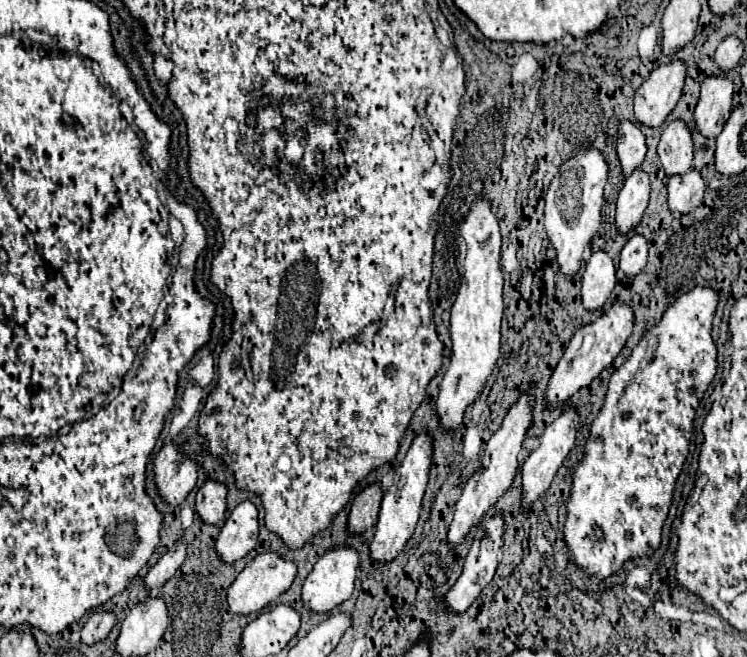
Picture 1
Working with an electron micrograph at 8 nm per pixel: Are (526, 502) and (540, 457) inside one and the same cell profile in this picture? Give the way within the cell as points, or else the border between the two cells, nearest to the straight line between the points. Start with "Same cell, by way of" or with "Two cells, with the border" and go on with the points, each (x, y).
Same cell, by way of (531, 478)

